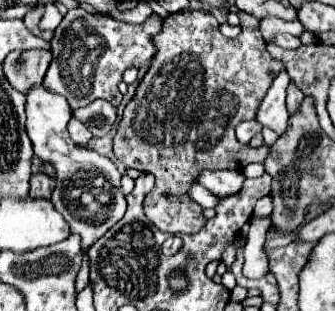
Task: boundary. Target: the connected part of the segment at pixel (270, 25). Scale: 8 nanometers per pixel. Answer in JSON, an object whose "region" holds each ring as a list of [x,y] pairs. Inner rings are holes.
{"region":[[[263,17],[261,21],[259,21],[259,31],[261,31],[261,35],[263,35],[263,39],[265,41],[269,41],[271,37],[277,37],[277,35],[281,35],[281,33],[291,33],[291,35],[301,35],[303,31],[305,31],[305,27],[295,19],[295,21],[283,21],[283,19],[279,19],[279,17]]]}

